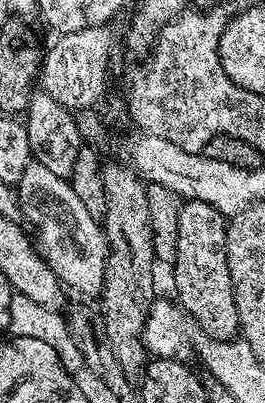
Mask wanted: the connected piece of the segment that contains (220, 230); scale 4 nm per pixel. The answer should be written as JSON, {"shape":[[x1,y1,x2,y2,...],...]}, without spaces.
{"shape":[[189,199,180,208,178,215,178,249,176,262,171,264,172,279,176,282,176,295,180,306,192,316,192,320,200,326,211,339,230,341,241,334,242,328,238,317,238,305,234,305,234,289,228,264,228,223,214,205,206,201]]}

